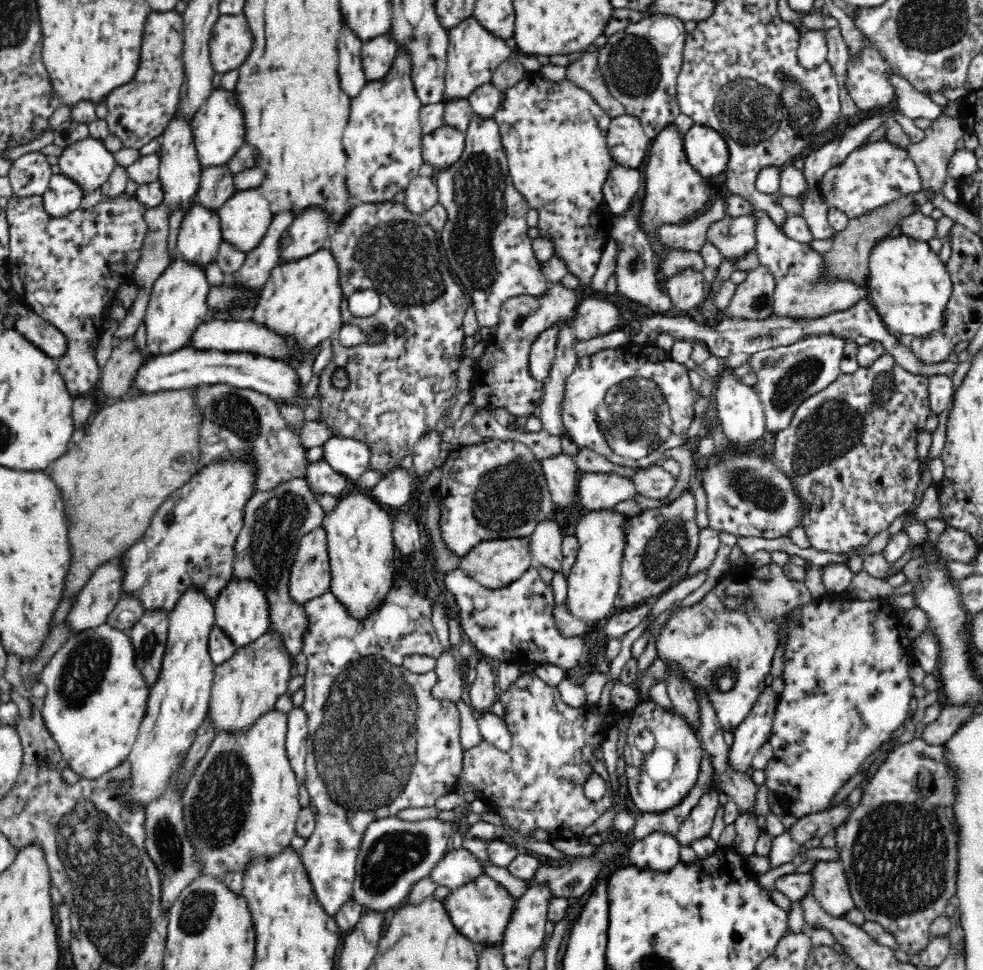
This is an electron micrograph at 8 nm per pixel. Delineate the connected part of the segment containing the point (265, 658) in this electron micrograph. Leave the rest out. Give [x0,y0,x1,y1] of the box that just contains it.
[208,629,293,732]

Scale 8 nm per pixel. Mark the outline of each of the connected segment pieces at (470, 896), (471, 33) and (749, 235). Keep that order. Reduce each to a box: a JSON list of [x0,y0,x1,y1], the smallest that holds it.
[[446,874,516,948],[444,15,514,99],[706,215,756,264]]

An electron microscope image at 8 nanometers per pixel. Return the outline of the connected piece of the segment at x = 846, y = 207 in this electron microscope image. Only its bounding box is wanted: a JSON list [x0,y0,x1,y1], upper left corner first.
[820,138,921,218]

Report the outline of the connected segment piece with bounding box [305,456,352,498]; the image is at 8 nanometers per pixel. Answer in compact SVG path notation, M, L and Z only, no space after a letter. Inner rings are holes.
M324 456L308 466L305 470L305 480L314 494L332 494L335 498L352 484L348 477L334 469Z

